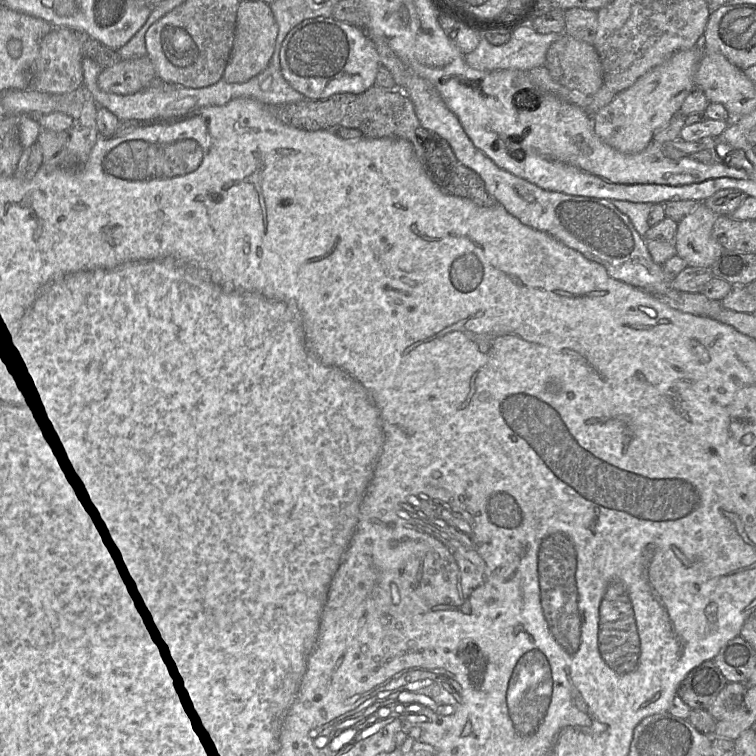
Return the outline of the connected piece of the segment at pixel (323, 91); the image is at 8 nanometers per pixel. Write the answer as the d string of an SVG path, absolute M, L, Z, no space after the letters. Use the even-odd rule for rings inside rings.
M333 17L302 21L292 28L280 50L283 77L298 92L310 99L327 99L338 93L360 94L375 84L380 60L366 32Z

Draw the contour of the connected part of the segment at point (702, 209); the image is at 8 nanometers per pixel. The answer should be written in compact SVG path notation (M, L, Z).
M700 202L698 207L685 216L679 223L674 240L677 254L685 259L691 267L712 267L715 260L721 255L724 248L713 236L713 225L720 215L715 214L704 202Z

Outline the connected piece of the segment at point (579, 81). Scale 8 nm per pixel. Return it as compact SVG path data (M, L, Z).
M566 33L549 47L544 67L570 90L593 96L603 85L603 68L593 45Z

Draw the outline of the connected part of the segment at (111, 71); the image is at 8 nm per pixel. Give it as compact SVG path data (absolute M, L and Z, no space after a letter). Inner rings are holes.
M148 55L140 58L122 59L114 66L103 69L97 84L105 92L132 95L154 83L156 70Z

